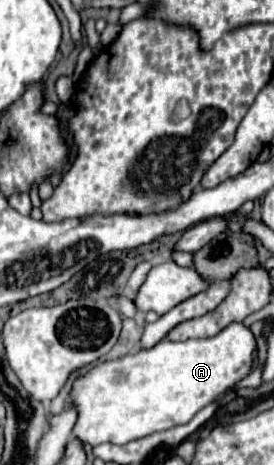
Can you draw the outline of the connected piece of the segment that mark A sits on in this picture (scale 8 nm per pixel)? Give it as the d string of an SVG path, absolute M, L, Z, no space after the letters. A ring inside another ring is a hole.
M230 324L220 334L202 340L186 340L186 342L170 342L160 340L152 348L144 348L114 360L106 360L86 374L78 376L72 382L70 404L76 408L76 424L72 428L72 436L78 438L86 446L98 446L102 442L110 444L126 444L148 434L168 430L178 424L186 424L194 418L198 410L208 406L216 396L232 388L238 380L250 374L252 352L256 348L254 334L244 324Z

